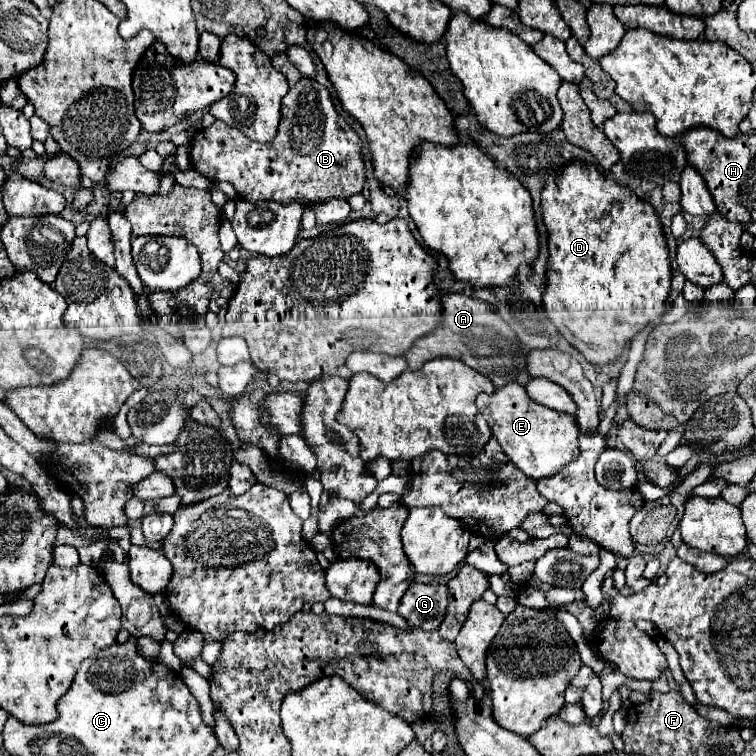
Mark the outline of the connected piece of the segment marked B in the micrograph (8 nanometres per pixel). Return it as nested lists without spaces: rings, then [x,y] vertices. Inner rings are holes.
[[[285,52],[273,54],[273,66],[283,72],[289,92],[281,102],[281,122],[277,136],[269,144],[257,144],[239,130],[215,120],[209,128],[195,132],[191,138],[191,164],[211,182],[223,180],[233,184],[243,200],[309,200],[311,204],[329,198],[351,198],[365,184],[363,142],[353,128],[341,120],[333,106],[331,94],[317,80],[303,76]]]

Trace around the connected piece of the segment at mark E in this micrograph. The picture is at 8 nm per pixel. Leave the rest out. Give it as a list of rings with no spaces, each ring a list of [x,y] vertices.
[[[517,382],[497,388],[493,394],[479,394],[477,408],[487,420],[493,436],[499,440],[509,460],[529,478],[545,478],[559,472],[561,466],[579,456],[579,426],[575,416],[537,404]]]

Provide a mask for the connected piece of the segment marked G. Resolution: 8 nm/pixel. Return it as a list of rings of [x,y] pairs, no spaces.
[[[413,582],[403,600],[399,602],[399,614],[413,626],[435,630],[447,608],[447,586],[445,584],[417,584]]]

